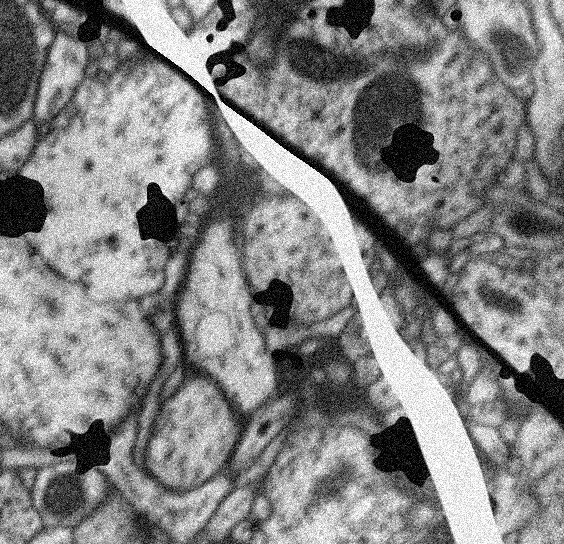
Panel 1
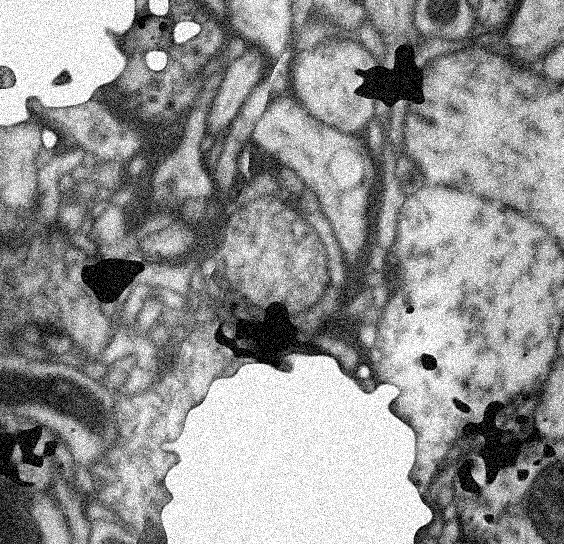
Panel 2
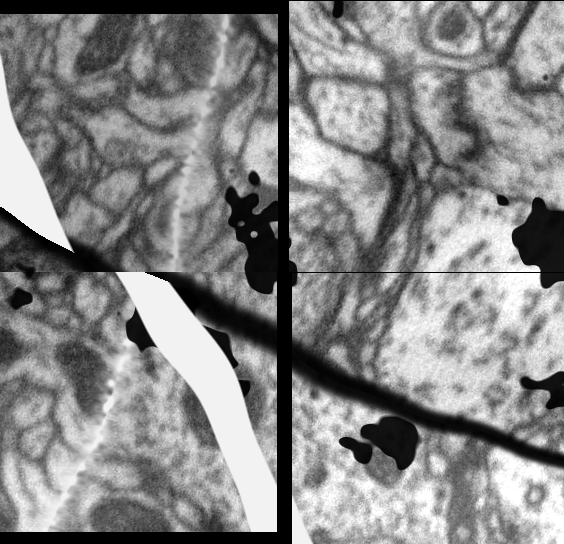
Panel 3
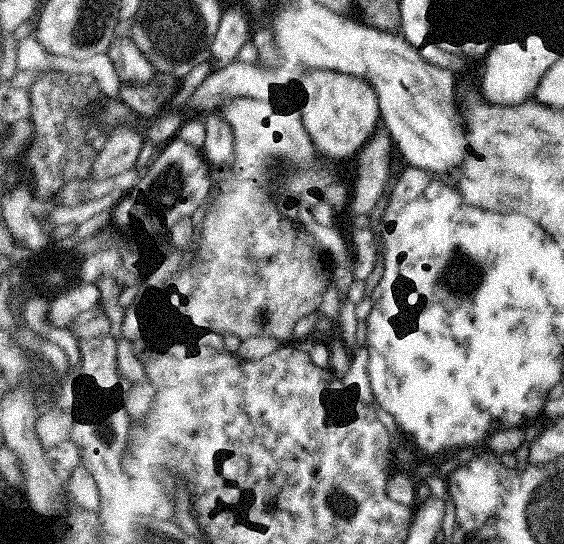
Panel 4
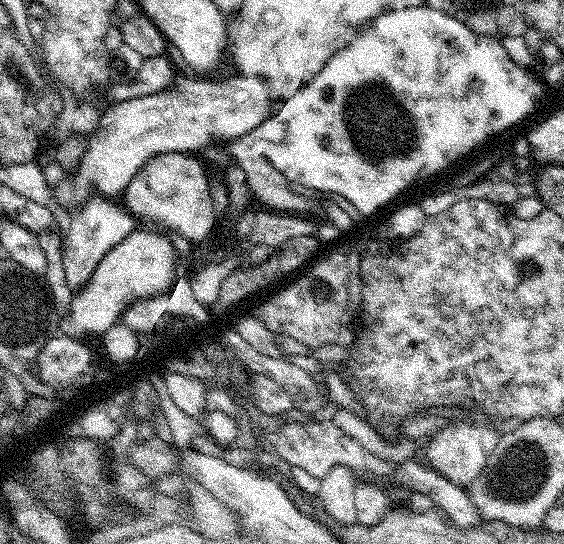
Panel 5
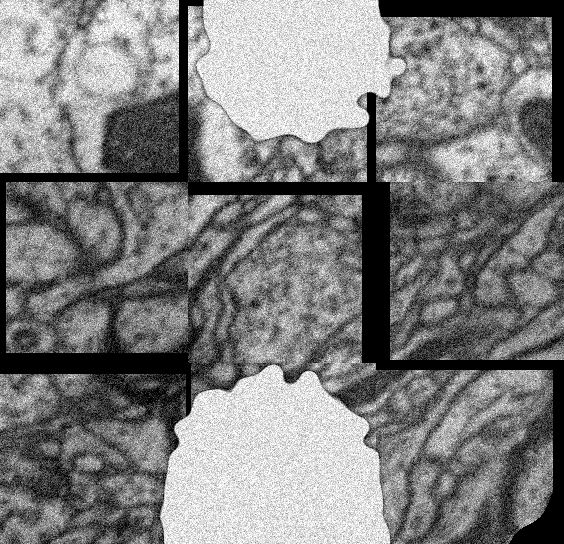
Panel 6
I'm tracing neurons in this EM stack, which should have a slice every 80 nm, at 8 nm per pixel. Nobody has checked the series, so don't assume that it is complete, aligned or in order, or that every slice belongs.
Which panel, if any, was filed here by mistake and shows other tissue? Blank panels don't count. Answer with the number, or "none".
none

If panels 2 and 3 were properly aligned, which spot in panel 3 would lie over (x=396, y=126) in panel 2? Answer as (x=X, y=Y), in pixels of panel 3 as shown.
(x=417, y=137)

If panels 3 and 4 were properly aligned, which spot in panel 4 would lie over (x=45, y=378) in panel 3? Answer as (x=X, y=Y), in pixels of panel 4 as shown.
(x=54, y=409)

